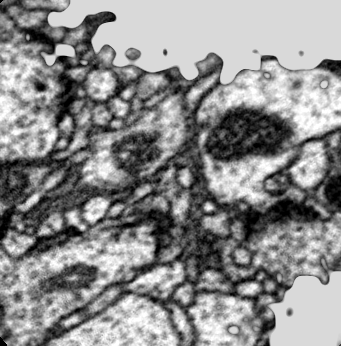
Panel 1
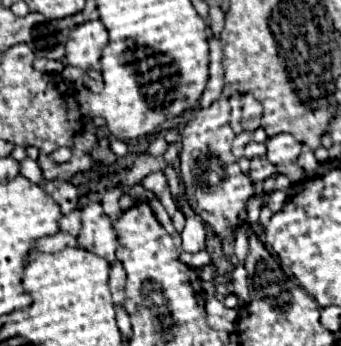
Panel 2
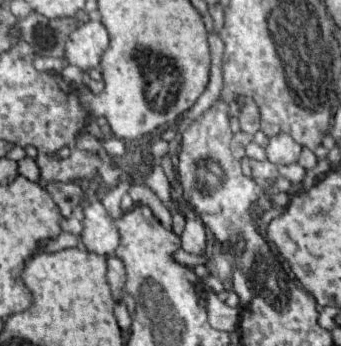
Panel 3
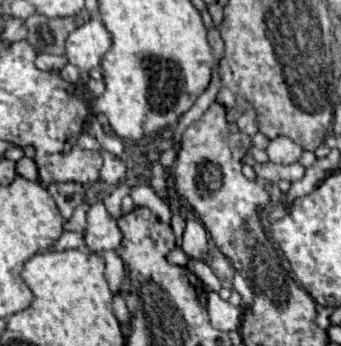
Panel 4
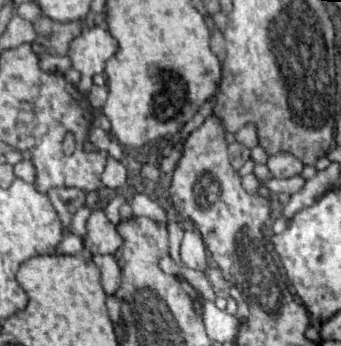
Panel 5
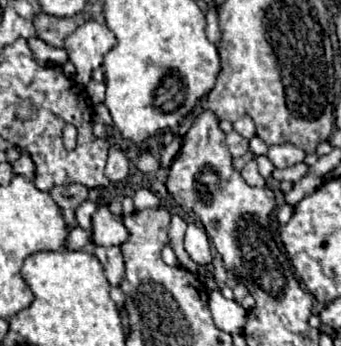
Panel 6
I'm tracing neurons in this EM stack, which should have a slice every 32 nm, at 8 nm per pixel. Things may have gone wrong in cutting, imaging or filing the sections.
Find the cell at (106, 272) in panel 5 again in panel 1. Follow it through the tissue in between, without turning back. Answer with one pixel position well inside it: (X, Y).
(110, 293)

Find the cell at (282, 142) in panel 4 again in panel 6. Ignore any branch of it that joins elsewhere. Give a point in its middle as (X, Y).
(286, 156)

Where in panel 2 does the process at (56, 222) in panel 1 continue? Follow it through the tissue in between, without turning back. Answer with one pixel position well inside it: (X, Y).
(208, 274)

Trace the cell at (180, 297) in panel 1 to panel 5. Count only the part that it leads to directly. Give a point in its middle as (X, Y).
(79, 223)

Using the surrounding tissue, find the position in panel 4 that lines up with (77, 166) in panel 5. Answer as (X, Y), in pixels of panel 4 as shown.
(77, 161)

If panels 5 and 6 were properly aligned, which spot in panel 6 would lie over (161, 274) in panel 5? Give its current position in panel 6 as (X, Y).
(165, 266)

